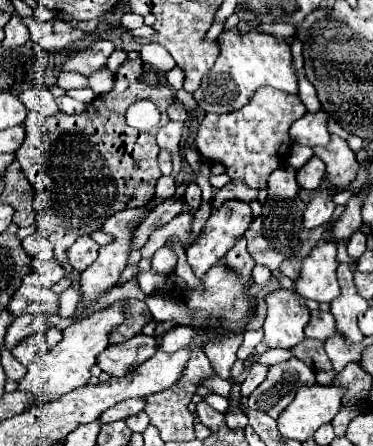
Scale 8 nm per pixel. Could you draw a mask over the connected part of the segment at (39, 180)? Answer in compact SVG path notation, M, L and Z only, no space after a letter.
M126 59L118 69L112 91L98 95L94 101L100 103L94 105L92 111L84 111L80 115L58 113L56 117L42 117L40 113L30 111L24 121L26 139L24 145L16 151L16 159L20 161L22 171L26 173L26 177L30 179L36 191L34 197L36 231L54 245L54 255L60 265L68 259L68 249L80 235L90 235L98 231L108 217L112 217L114 213L126 207L146 205L152 199L156 181L162 177L156 161L160 151L160 147L156 145L156 133L142 133L126 125L126 109L136 101L148 99L160 109L162 121L158 123L158 127L162 127L170 121L166 115L166 107L174 101L174 91L168 85L168 81L158 81L156 85L144 83L142 73L144 73L144 63L140 59Z

